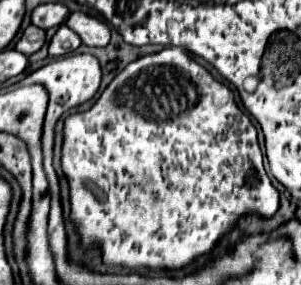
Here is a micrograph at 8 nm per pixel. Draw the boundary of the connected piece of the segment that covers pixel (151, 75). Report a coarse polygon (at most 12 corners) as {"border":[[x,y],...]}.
{"border":[[183,49],[63,123],[81,249],[183,269],[279,211]]}

